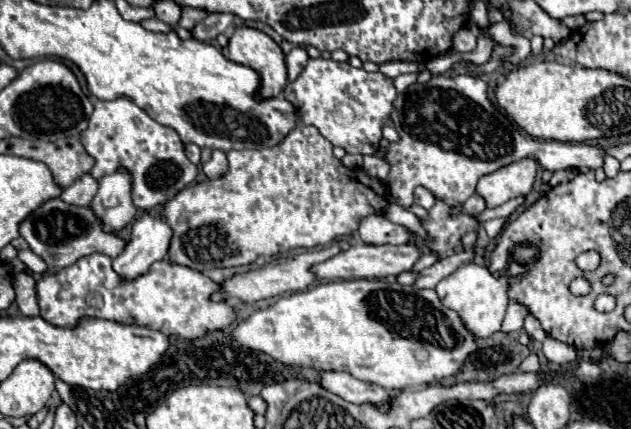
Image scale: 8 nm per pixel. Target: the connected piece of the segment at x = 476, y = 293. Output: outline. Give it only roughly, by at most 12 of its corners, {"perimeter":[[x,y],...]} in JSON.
{"perimeter":[[466,263],[436,285],[442,303],[460,313],[480,339],[500,331],[510,279],[510,263],[494,277]]}

